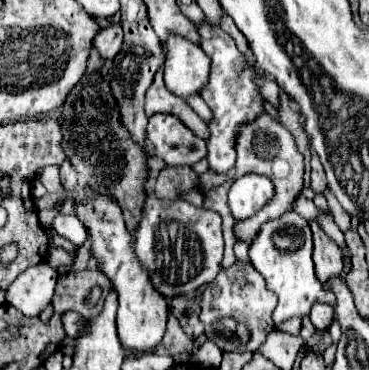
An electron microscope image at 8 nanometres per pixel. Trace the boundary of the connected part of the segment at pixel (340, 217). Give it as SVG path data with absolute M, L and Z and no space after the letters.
M328 188L324 190L323 194L326 196L326 200L328 200L328 210L330 210L330 214L332 214L334 222L336 222L336 224L338 224L338 228L344 232L346 228L350 228L350 216L346 214L346 210L342 210L342 206L338 206L338 202L336 202L334 194L330 194L330 190L328 190Z

